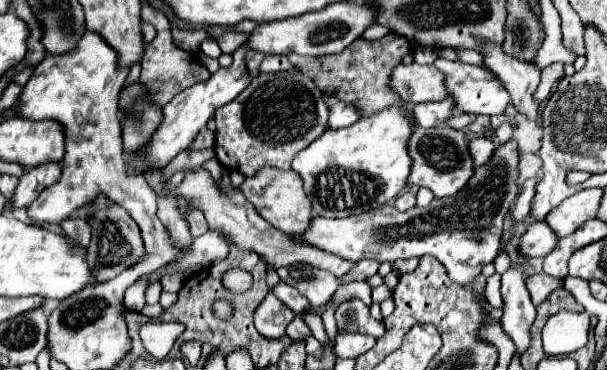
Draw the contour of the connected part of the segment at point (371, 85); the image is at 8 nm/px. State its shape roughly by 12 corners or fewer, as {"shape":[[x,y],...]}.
{"shape":[[359,38],[341,54],[289,62],[361,116],[399,104],[391,70],[409,42]]}

